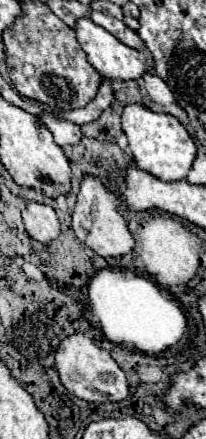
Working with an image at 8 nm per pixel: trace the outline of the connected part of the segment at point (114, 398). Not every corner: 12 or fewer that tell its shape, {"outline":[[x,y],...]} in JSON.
{"outline":[[76,332],[56,350],[64,388],[86,402],[128,396],[116,360]]}

